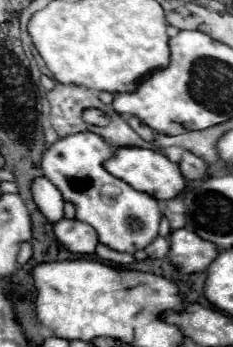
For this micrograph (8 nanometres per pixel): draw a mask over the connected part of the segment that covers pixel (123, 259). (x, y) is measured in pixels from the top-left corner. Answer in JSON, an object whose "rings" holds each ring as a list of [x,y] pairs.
{"rings":[[[102,243],[96,247],[96,255],[102,261],[110,263],[110,265],[128,265],[128,263],[134,263],[134,257],[130,253],[118,253],[118,251],[102,245]]]}

